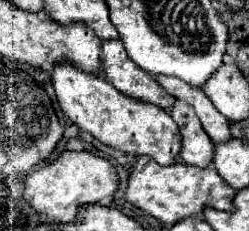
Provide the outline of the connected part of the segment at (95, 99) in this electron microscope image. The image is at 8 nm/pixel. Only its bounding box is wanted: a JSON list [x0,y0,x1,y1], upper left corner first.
[52,60,180,166]

